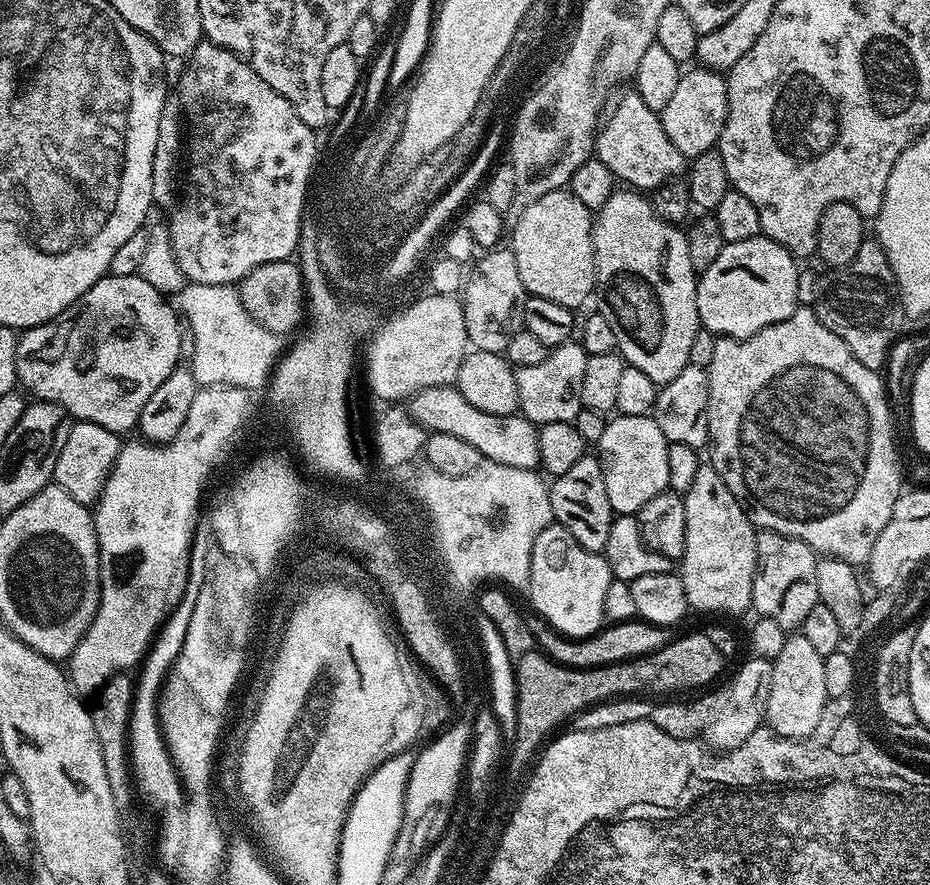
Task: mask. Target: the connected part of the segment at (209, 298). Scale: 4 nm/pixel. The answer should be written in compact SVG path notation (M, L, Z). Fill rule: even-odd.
M188 282L180 291L178 301L183 319L190 330L194 330L194 358L190 367L197 385L225 384L231 388L253 390L269 383L269 376L282 355L281 337L250 318L233 285Z

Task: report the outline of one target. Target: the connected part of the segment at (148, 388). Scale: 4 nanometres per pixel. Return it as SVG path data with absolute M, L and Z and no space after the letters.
M109 274L105 276L94 286L90 286L90 290L86 290L86 294L82 294L82 298L78 298L70 307L62 310L62 314L58 314L54 320L47 320L46 323L33 328L25 328L19 333L16 341L16 378L19 387L25 393L33 392L33 397L36 400L54 402L58 406L62 406L68 411L73 421L94 422L98 426L106 426L106 430L117 434L125 434L124 432L130 431L131 428L133 431L139 425L142 406L146 406L150 394L154 394L154 390L158 390L158 386L162 386L162 382L166 382L166 378L170 378L170 374L181 361L181 342L178 333L178 326L181 321L175 307L173 305L171 307L167 302L169 301L165 295L160 294L156 288L139 275L114 276Z

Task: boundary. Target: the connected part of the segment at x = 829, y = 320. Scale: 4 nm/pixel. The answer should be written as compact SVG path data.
M865 238L858 254L854 254L854 262L846 262L846 266L825 271L819 277L816 286L816 303L814 310L818 314L818 322L826 326L826 330L834 330L846 346L850 346L850 354L866 366L866 370L880 372L888 361L892 345L901 338L905 331L904 307L900 304L900 287L896 284L896 275L884 253L884 247L875 238Z

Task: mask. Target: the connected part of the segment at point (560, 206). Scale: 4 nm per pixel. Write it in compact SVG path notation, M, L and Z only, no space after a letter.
M561 190L542 194L538 202L530 202L526 206L517 224L510 228L512 241L510 247L514 259L518 261L518 275L522 277L522 286L528 296L550 298L550 302L558 302L558 306L566 306L573 310L579 304L589 303L596 286L596 267L594 266L594 242L592 241L593 209L582 206L578 198L574 198L571 190Z

